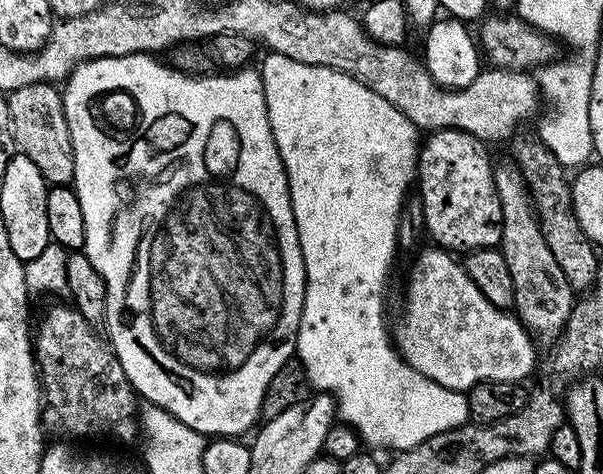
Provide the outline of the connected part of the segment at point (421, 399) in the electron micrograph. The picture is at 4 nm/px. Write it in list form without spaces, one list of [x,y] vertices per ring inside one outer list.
[[[267,52],[264,57],[261,75],[263,93],[267,103],[267,117],[275,145],[281,154],[281,162],[285,166],[291,205],[293,206],[293,218],[297,226],[297,238],[301,242],[301,254],[307,275],[303,313],[299,323],[299,333],[295,335],[297,360],[303,363],[301,365],[302,371],[312,389],[335,397],[338,419],[351,427],[359,435],[360,441],[364,445],[372,444],[372,446],[367,445],[372,449],[392,448],[392,453],[395,454],[407,452],[411,448],[416,448],[421,442],[433,438],[433,434],[441,434],[450,428],[460,428],[469,420],[467,392],[458,392],[452,388],[441,386],[437,382],[433,382],[433,378],[425,378],[425,374],[409,367],[401,359],[396,345],[389,339],[389,328],[387,332],[387,324],[383,321],[383,287],[387,284],[387,271],[391,268],[391,259],[394,258],[395,252],[397,253],[399,217],[409,196],[407,187],[410,184],[412,187],[413,179],[417,174],[417,161],[421,147],[420,129],[414,128],[409,122],[409,118],[405,118],[405,114],[401,114],[393,105],[385,102],[385,98],[381,98],[381,94],[369,90],[369,86],[357,82],[349,74],[325,66],[293,62],[293,58],[285,58],[285,54],[277,54],[276,52]]]

